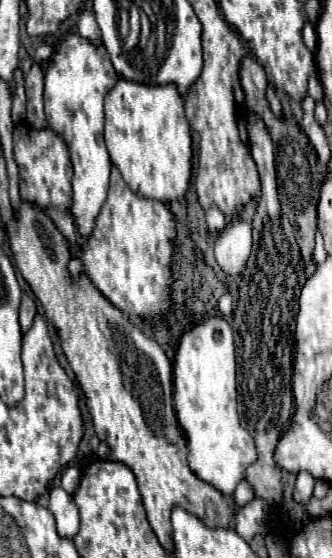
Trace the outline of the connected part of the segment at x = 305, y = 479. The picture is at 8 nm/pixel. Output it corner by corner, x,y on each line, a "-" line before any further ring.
300,471
298,479
296,479
296,487
294,487
294,501
296,503
308,501
312,497
314,483
316,483
316,479
308,471

